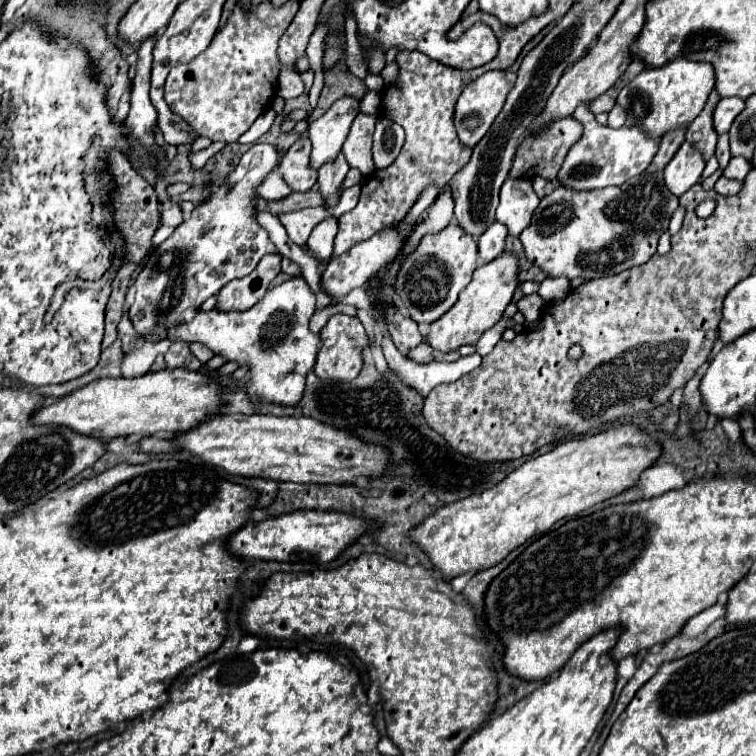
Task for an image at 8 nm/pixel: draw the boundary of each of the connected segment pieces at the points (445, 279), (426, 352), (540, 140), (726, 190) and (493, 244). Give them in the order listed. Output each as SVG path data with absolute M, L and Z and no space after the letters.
M452 221L446 229L438 233L428 233L422 237L418 247L406 255L400 265L400 273L394 281L394 291L398 295L400 307L416 323L432 323L440 319L458 299L460 291L472 281L472 273L478 267L478 249L472 235Z
M422 341L416 349L412 349L412 351L408 353L408 359L418 361L418 363L430 363L430 361L438 359L438 353L436 353L426 341Z
M566 117L566 119L558 119L554 121L552 125L548 125L548 129L542 129L540 133L532 133L532 135L526 135L520 143L520 149L516 151L516 159L514 159L514 165L510 169L510 177L516 179L516 177L522 177L522 179L532 179L532 177L544 177L548 181L556 181L556 175L564 163L564 157L566 153L570 151L570 147L580 139L582 135L582 123L580 121L574 121L572 117Z
M720 177L714 189L716 189L720 195L738 195L738 193L740 193L740 189L742 189L742 185L744 185L742 181L734 181L734 179Z
M494 221L492 225L486 227L486 231L478 239L478 249L480 249L480 263L490 263L492 259L500 257L504 253L504 241L506 241L506 225Z

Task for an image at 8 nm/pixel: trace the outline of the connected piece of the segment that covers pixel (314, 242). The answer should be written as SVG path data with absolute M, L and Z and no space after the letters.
M326 217L324 221L320 221L308 239L308 249L312 249L312 253L316 253L322 259L332 257L336 229L338 229L338 221L334 217Z

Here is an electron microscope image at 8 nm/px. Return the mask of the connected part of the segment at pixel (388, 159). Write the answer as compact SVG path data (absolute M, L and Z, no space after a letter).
M384 117L378 119L376 131L374 131L374 163L376 169L390 167L396 157L400 155L400 149L404 145L404 129L392 121L384 121Z

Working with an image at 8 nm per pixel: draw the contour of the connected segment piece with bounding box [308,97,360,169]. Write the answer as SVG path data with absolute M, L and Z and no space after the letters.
M342 97L338 99L318 121L310 123L308 137L312 141L312 167L318 169L336 153L340 153L342 143L350 131L354 117L360 113L360 99Z

